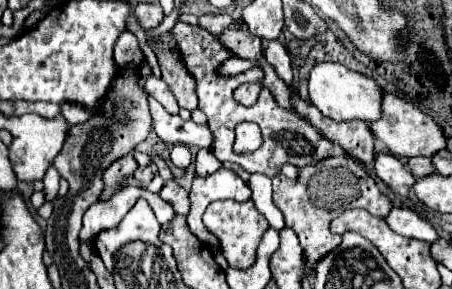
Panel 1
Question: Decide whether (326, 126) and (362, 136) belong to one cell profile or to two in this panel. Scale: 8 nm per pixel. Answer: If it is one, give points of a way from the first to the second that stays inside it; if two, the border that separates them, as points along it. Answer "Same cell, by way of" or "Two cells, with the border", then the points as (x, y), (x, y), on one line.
Same cell, by way of (343, 135)

